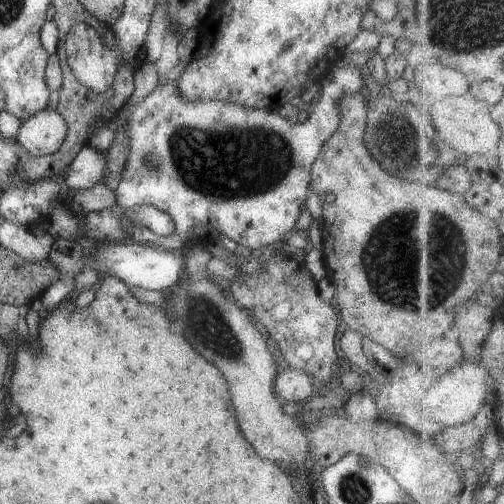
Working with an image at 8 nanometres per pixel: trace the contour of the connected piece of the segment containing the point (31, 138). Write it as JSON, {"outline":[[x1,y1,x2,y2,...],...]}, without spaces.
{"outline":[[46,108,22,120,16,140,30,155,52,155,60,150,67,132,64,118,57,110]]}

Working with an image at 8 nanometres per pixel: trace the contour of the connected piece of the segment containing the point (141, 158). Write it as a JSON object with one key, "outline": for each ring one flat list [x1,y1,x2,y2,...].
{"outline":[[350,64,349,68,344,68,342,65,335,65,327,76,324,76,324,80,321,82,320,97,316,98,310,106,312,106,312,112,310,116,302,123,291,123,287,118,282,117,278,111,271,109,256,109,245,108,230,102,214,101,214,100,187,100,183,99,174,82,166,84,158,84,158,87,153,92,150,92,149,96,146,96,145,100,140,100,138,104,124,104,122,110,110,120,110,122,96,122,94,124,94,130,90,134,90,141,88,146,92,146,94,150,98,152,108,152,110,144,114,142,116,138,116,130,122,126,122,124,128,124,128,136,130,136,130,150,128,150,128,157,126,158,125,168,122,172,122,181,118,184,114,194,116,196,117,205,122,206,124,210,130,210,130,208,138,207,154,207,158,211,166,213,171,220,175,223,174,232,166,237,158,237,158,234,150,231,150,228,143,228,140,224,133,226,133,233,130,237,131,241,135,243,141,243,144,245,150,245,153,247,159,247,163,250,179,250,185,249,190,240,196,240,196,238,204,238,208,236,208,242,214,242,216,238,220,238,218,234,224,234,228,238,234,240,237,244,240,244,244,249,249,252,250,250,256,254,256,252,263,246,273,248,276,243,283,242,295,233,296,222,302,213,300,207,303,202,308,199,310,194,311,184,311,172,314,162,318,159,318,154,322,150,322,144,328,140,329,136,332,136,340,124,340,100,348,94,356,94,362,89,364,77,360,73,360,68]]}

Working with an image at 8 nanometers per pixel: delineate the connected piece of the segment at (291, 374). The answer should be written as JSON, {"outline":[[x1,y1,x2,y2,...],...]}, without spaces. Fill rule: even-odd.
{"outline":[[289,368,277,374,274,382,275,395,281,401,299,403,306,400,314,392,313,385,310,383,312,379,309,375,299,369]]}

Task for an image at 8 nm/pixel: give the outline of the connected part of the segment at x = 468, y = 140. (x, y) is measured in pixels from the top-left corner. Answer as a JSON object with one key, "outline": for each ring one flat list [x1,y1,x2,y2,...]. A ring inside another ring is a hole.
{"outline":[[471,93,462,97,439,99,434,106,434,114,438,114,438,132,451,148,456,148,468,156,484,156,496,153,501,146,502,128,492,118,492,106,476,99]]}

